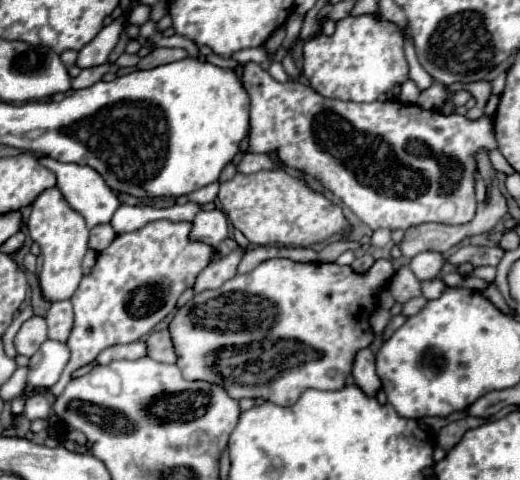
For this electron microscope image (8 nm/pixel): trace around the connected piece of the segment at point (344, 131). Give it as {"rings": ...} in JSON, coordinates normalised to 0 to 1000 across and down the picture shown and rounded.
{"rings":[[[494,131],[471,135],[467,177],[483,206],[479,315],[521,319],[533,310],[537,331],[552,348],[587,356],[613,373],[621,390],[656,410],[656,419],[713,477],[740,473],[752,481],[779,481],[825,460],[887,469],[910,456],[917,435],[913,310],[921,294],[948,285],[942,242],[958,223],[960,200],[940,200],[925,252],[902,252],[883,235],[852,240],[844,231],[810,227],[806,219],[775,219],[767,210],[675,215],[629,206],[583,173],[529,169]]]}

